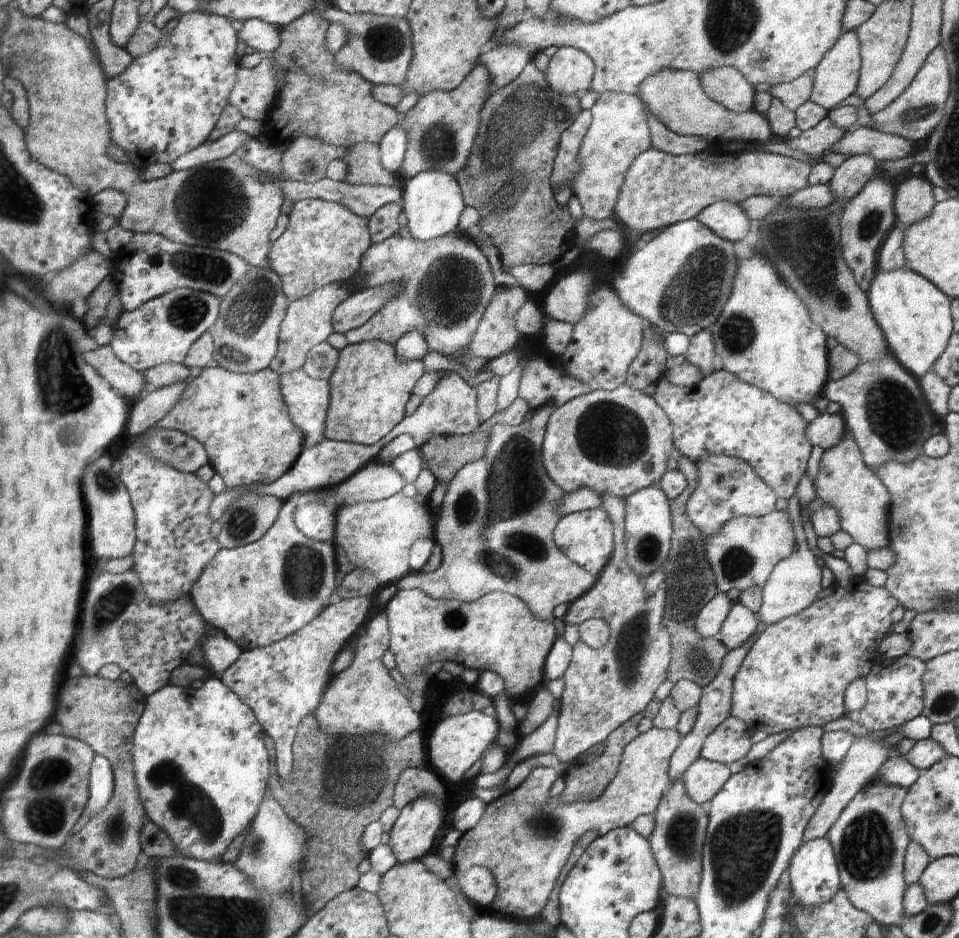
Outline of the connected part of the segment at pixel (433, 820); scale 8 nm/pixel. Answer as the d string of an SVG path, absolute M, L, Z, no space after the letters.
M422 796L402 808L389 840L402 864L418 861L432 850L436 834L444 826L442 807L430 796Z

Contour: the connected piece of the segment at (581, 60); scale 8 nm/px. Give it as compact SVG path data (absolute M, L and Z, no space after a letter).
M561 47L545 71L549 85L562 95L581 95L592 88L596 62L581 49Z

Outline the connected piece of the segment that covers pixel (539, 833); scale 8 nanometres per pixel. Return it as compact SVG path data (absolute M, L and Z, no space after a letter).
M652 727L648 732L640 733L631 740L622 752L621 761L616 776L608 783L602 796L596 800L562 804L559 797L550 796L550 788L556 781L557 772L554 768L538 766L534 768L514 790L502 792L484 808L478 824L462 833L454 852L453 867L470 870L473 867L488 868L494 875L497 884L497 902L495 908L499 914L509 913L514 918L532 920L541 915L548 902L550 893L560 876L562 867L566 864L569 854L585 832L594 831L599 835L606 834L615 828L630 826L631 822L647 814L655 814L660 806L662 796L669 786L669 763L674 751L681 744L682 736L674 729Z

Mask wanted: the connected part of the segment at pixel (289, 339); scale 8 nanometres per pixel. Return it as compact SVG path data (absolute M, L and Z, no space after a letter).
M334 284L329 287L321 287L302 299L290 302L289 309L285 313L285 321L281 325L282 348L278 348L278 360L273 360L268 368L279 376L304 368L310 350L313 350L318 344L325 343L333 335L333 316L340 305L349 299L349 296L350 292L346 288L346 284L338 286Z

